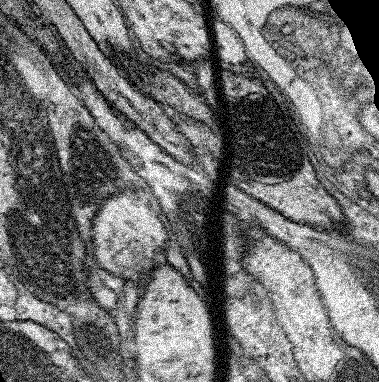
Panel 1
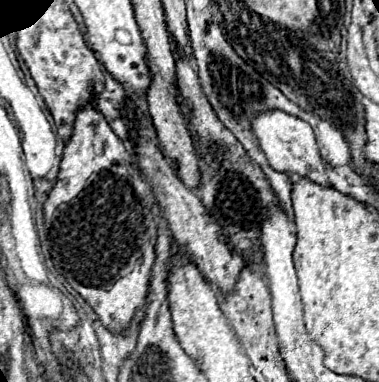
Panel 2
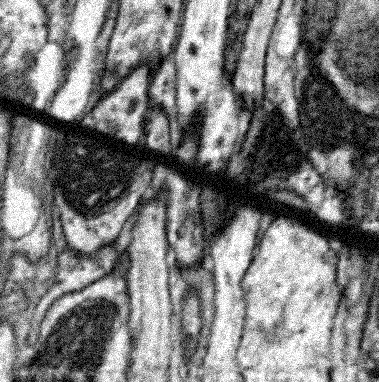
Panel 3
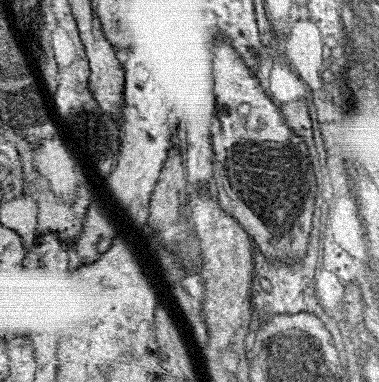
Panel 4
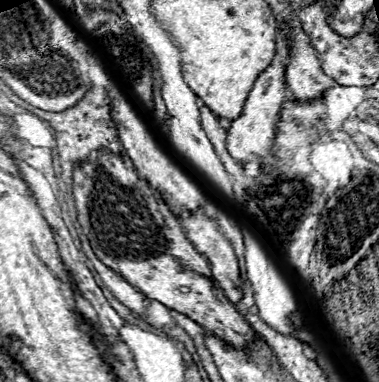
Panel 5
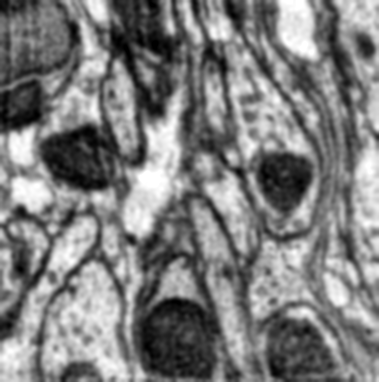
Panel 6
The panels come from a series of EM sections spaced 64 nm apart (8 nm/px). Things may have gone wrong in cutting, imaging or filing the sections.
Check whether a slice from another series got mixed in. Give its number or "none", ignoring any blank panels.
none

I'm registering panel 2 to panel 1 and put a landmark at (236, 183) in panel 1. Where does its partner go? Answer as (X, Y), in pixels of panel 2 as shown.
(150, 250)

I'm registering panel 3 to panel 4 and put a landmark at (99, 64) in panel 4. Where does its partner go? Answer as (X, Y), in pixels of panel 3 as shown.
(253, 71)

